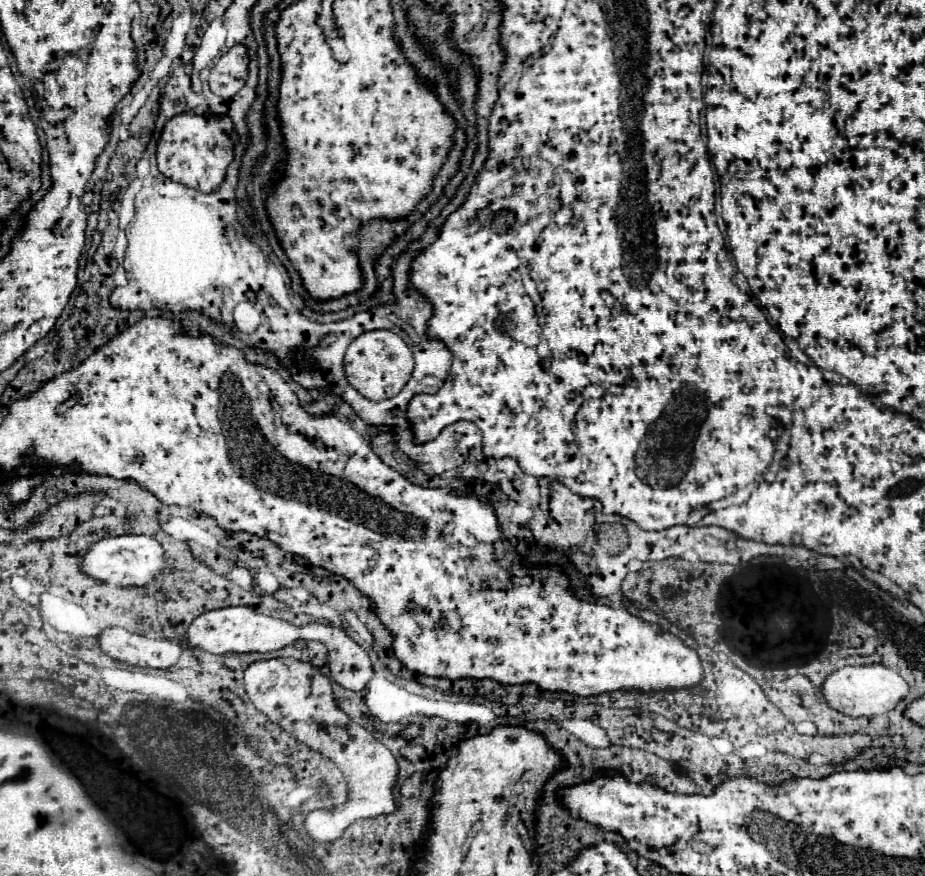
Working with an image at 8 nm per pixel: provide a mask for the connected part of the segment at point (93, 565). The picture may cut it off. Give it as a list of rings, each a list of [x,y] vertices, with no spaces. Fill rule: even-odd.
[[[126,534],[118,538],[102,538],[98,544],[94,544],[90,552],[84,556],[82,568],[88,576],[106,580],[118,587],[140,587],[150,583],[162,570],[164,558],[164,550],[156,538]],[[114,546],[120,546],[120,548],[114,548]]]

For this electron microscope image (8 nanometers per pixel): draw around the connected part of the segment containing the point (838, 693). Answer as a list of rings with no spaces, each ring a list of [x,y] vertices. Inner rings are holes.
[[[882,664],[844,666],[844,668],[832,672],[822,684],[822,696],[828,702],[828,706],[846,716],[854,716],[854,718],[884,714],[884,712],[892,710],[906,694],[908,694],[906,680],[898,672],[894,672]]]

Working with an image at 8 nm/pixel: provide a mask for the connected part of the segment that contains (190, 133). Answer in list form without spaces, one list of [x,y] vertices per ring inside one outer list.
[[[178,114],[170,118],[160,134],[156,146],[158,170],[172,182],[186,184],[200,192],[212,192],[224,180],[226,168],[234,158],[236,134],[232,132],[232,120],[226,116],[198,116],[198,114]]]

